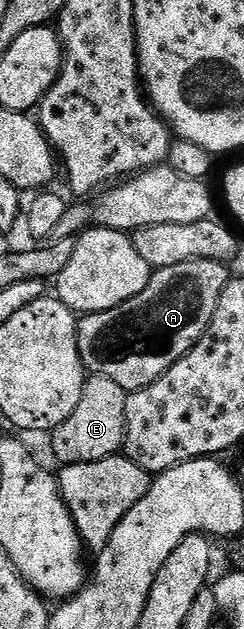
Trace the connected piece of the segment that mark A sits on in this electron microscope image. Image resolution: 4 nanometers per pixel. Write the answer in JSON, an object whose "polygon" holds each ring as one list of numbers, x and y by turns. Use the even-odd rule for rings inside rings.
{"polygon":[[201,259,182,261,182,265,161,267,153,270,150,285,146,285,146,289,142,289,138,297,130,297,130,301,114,309,83,316,76,324,76,340,85,372,110,377,110,381,122,385,122,389,129,393,146,389,146,385,150,385,152,380,166,370,166,365,181,359,204,336,214,317,214,309,218,309,218,301,228,284,228,269,228,263]]}

